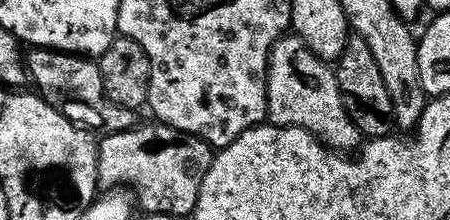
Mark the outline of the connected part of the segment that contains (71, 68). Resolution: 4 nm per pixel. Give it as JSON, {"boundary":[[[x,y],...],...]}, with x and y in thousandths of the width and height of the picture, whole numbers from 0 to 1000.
{"boundary":[[[69,214],[64,232],[56,241],[53,286],[62,332],[64,377],[80,405],[84,432],[98,455],[118,459],[122,450],[122,418],[122,427],[129,432],[124,482],[164,564],[180,564],[184,582],[202,591],[220,591],[218,582],[227,582],[224,595],[229,605],[273,600],[278,582],[298,577],[302,559],[302,532],[298,532],[302,527],[300,495],[267,482],[258,464],[249,464],[249,445],[240,445],[240,427],[231,427],[231,373],[222,355],[222,318],[207,268],[180,245],[129,236],[122,218]]]}

